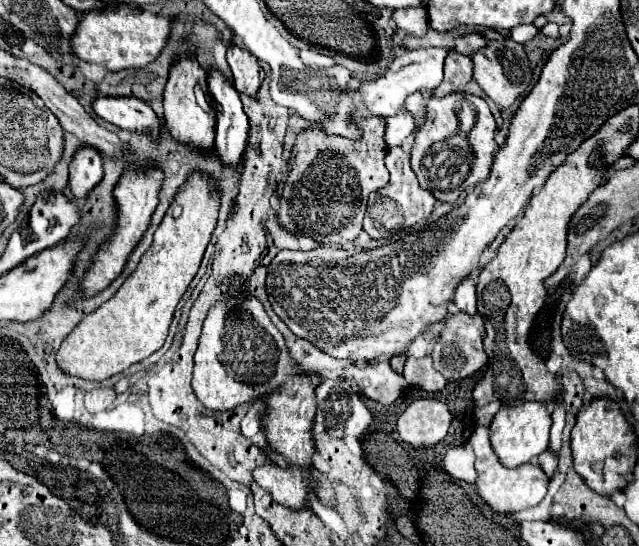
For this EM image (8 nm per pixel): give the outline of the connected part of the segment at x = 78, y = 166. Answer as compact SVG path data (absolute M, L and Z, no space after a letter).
M80 147L70 163L68 187L76 199L84 199L102 179L102 157L92 147Z

